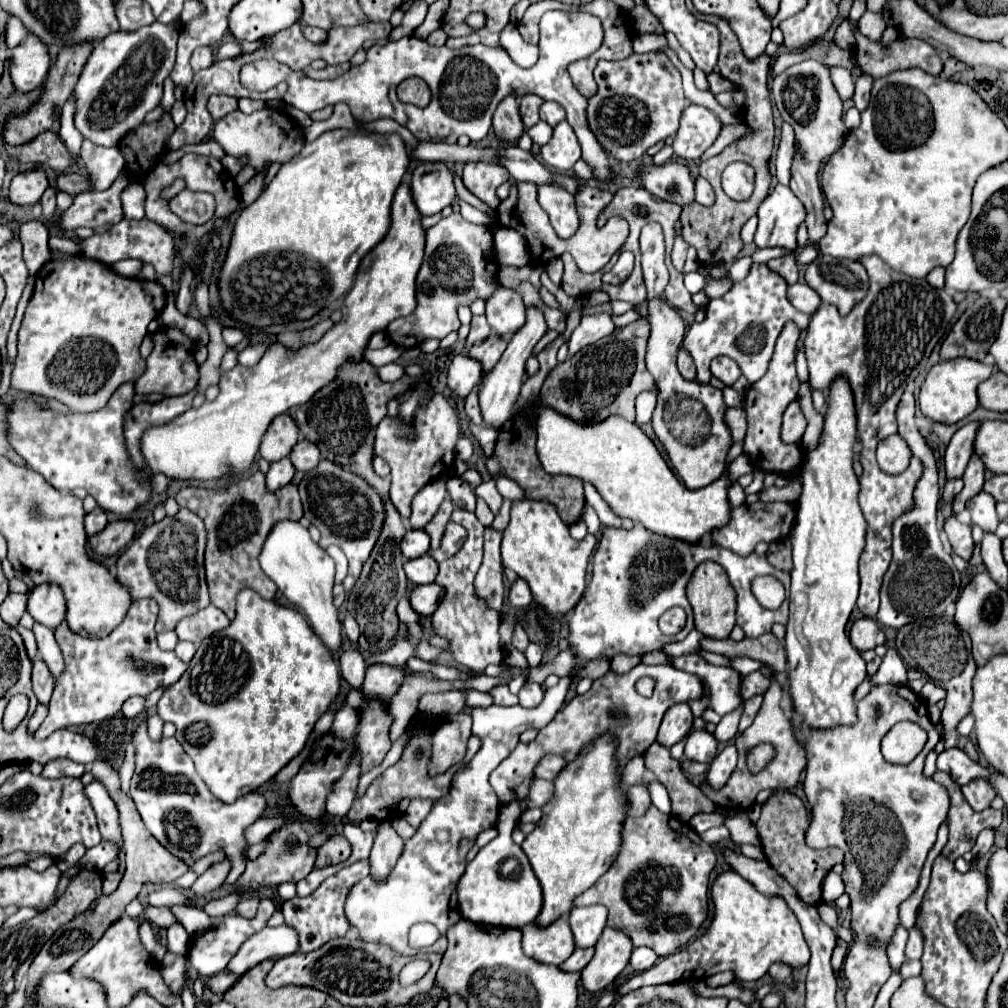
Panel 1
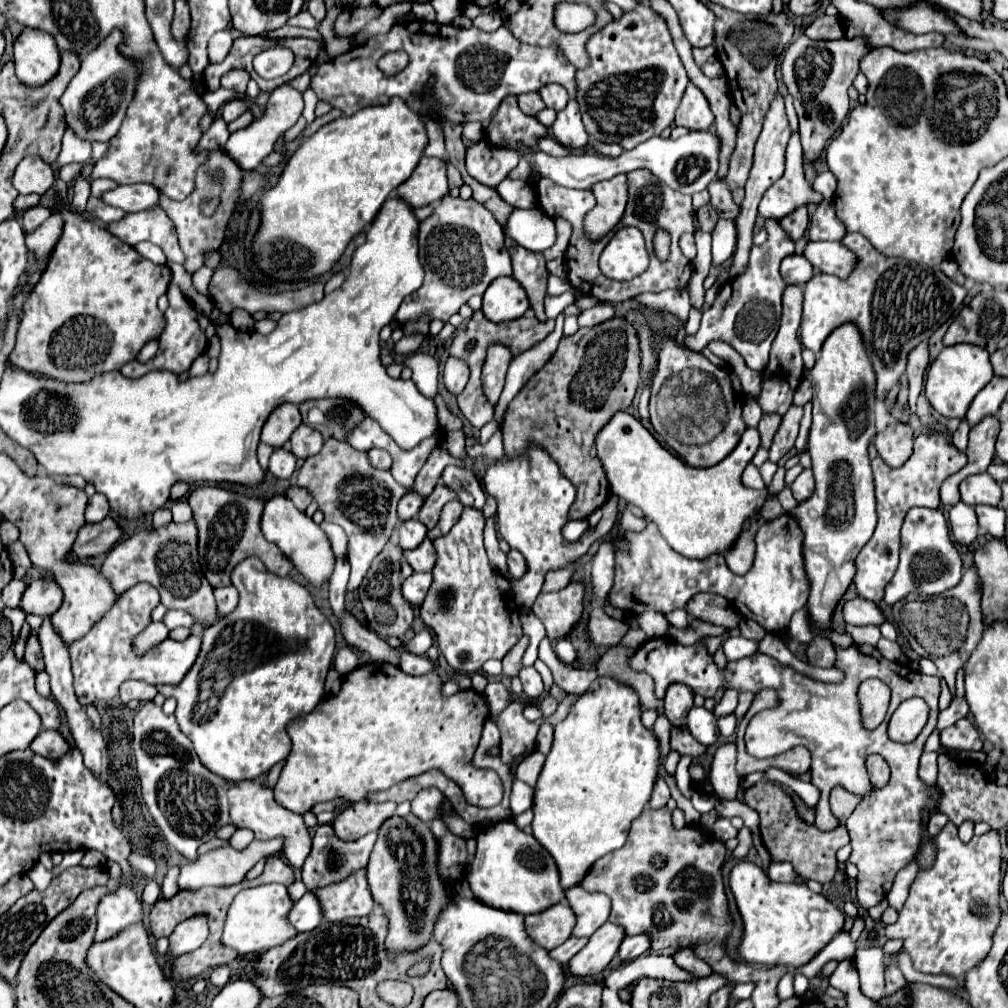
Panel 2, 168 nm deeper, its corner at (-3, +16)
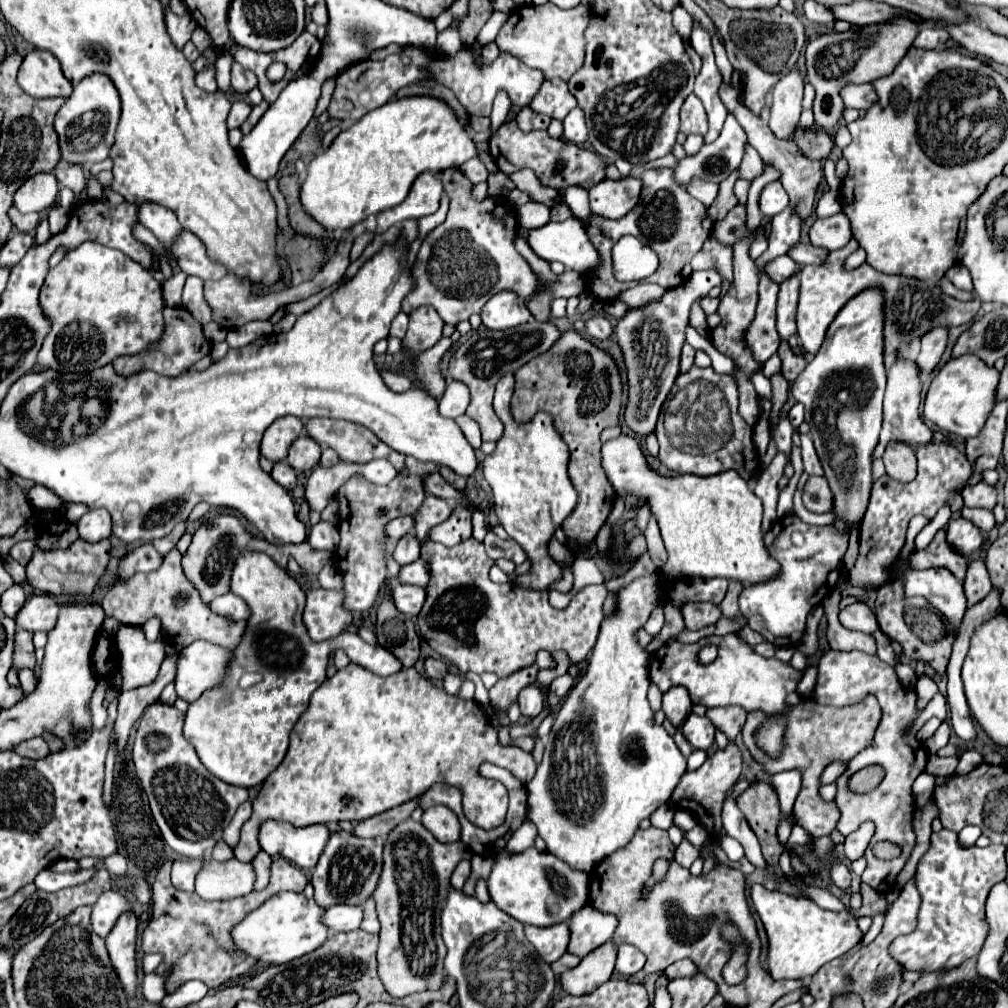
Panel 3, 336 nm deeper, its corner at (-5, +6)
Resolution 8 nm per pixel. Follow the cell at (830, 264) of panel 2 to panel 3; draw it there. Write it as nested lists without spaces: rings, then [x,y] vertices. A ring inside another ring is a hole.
[[[799,242],[797,246],[793,246],[793,250],[789,250],[789,256],[801,264],[801,266],[807,266],[807,264],[823,264],[823,260],[827,258],[827,252],[825,248],[817,248],[813,244],[803,244]]]

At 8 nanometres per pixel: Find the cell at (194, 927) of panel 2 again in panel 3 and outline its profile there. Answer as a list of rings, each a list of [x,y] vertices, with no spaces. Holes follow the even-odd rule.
[[[145,974],[141,990],[143,990],[143,998],[145,998],[147,1002],[155,1002],[155,1004],[159,1004],[161,998],[165,996],[163,978],[157,976],[157,974]]]

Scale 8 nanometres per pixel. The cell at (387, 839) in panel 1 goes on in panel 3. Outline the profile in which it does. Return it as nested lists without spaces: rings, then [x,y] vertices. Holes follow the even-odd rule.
[[[411,818],[397,824],[397,828],[389,832],[387,844],[383,850],[383,872],[373,898],[377,902],[377,916],[381,922],[381,934],[379,934],[381,940],[377,950],[379,978],[391,996],[403,998],[413,992],[439,990],[443,986],[443,980],[447,976],[443,968],[447,950],[441,940],[441,910],[445,906],[449,878],[455,866],[459,864],[459,860],[463,858],[471,858],[471,852],[463,842],[443,844],[421,822],[415,822]]]

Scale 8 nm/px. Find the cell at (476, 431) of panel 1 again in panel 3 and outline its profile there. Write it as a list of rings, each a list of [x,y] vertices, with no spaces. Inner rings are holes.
[[[525,322],[517,328],[503,330],[503,332],[493,332],[481,326],[477,332],[471,334],[471,338],[461,344],[449,362],[449,378],[463,382],[469,392],[471,392],[471,404],[467,408],[467,416],[473,418],[481,426],[481,436],[483,440],[499,440],[503,434],[503,422],[497,418],[493,410],[493,390],[495,384],[499,382],[501,376],[509,372],[517,372],[523,364],[533,360],[535,356],[547,352],[555,340],[559,338],[559,330],[551,322]]]

